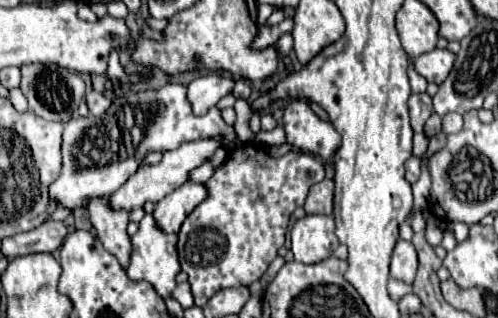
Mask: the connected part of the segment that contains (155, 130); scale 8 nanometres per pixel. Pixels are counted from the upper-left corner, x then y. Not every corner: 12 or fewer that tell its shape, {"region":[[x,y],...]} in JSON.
{"region":[[185,87],[117,97],[63,131],[49,197],[109,197],[149,151],[235,131]]}

